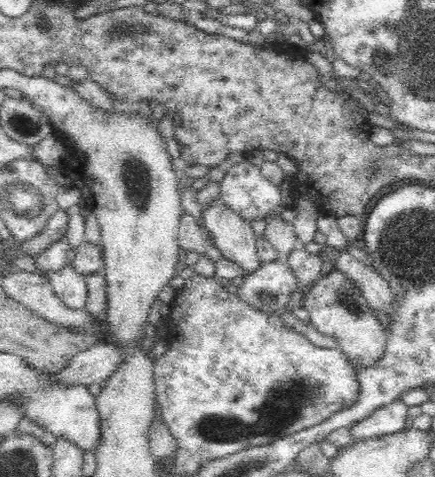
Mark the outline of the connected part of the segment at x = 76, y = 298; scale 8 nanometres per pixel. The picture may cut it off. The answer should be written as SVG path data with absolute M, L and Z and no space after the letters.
M66 262L60 269L48 274L54 292L68 308L85 310L88 300L86 276L79 274L70 262Z

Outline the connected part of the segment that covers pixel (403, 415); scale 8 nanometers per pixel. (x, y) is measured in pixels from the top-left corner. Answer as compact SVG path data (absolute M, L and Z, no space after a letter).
M399 399L389 402L352 426L350 433L354 436L354 441L359 441L400 432L408 418L407 410L408 407Z

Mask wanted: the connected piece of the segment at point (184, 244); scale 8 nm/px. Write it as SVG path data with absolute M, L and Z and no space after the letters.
M182 208L182 218L180 218L180 228L178 228L178 246L184 252L197 252L199 256L208 259L212 263L218 261L221 252L204 235L200 225L196 223L196 218L192 217Z

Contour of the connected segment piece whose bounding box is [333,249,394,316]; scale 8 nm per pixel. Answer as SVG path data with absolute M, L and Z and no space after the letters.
M348 249L337 252L334 258L334 269L340 270L356 287L358 292L366 299L372 310L384 312L389 316L389 310L394 302L394 295L390 285L378 271L370 264L362 263L348 253Z

